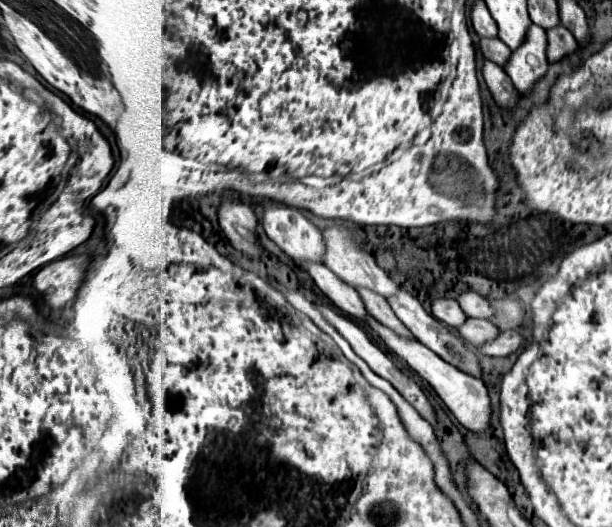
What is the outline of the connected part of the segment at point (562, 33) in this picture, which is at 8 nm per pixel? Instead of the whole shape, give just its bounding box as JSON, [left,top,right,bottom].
[548,27,578,63]

